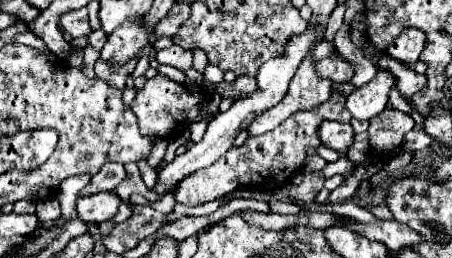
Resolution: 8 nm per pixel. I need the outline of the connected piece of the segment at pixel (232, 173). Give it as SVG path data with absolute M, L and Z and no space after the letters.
M331 84L331 88L333 88L333 96L329 96L325 104L311 108L311 112L295 112L293 116L289 116L289 120L285 120L275 130L249 138L241 148L231 148L229 152L225 152L225 156L221 156L221 160L217 160L213 166L183 178L183 182L175 190L175 200L185 206L199 206L245 188L265 190L269 186L269 190L273 192L281 190L285 184L289 184L291 176L295 176L303 168L307 150L321 146L321 140L317 136L317 128L321 126L321 122L351 120L349 110L345 108L345 96L337 90L339 84Z

